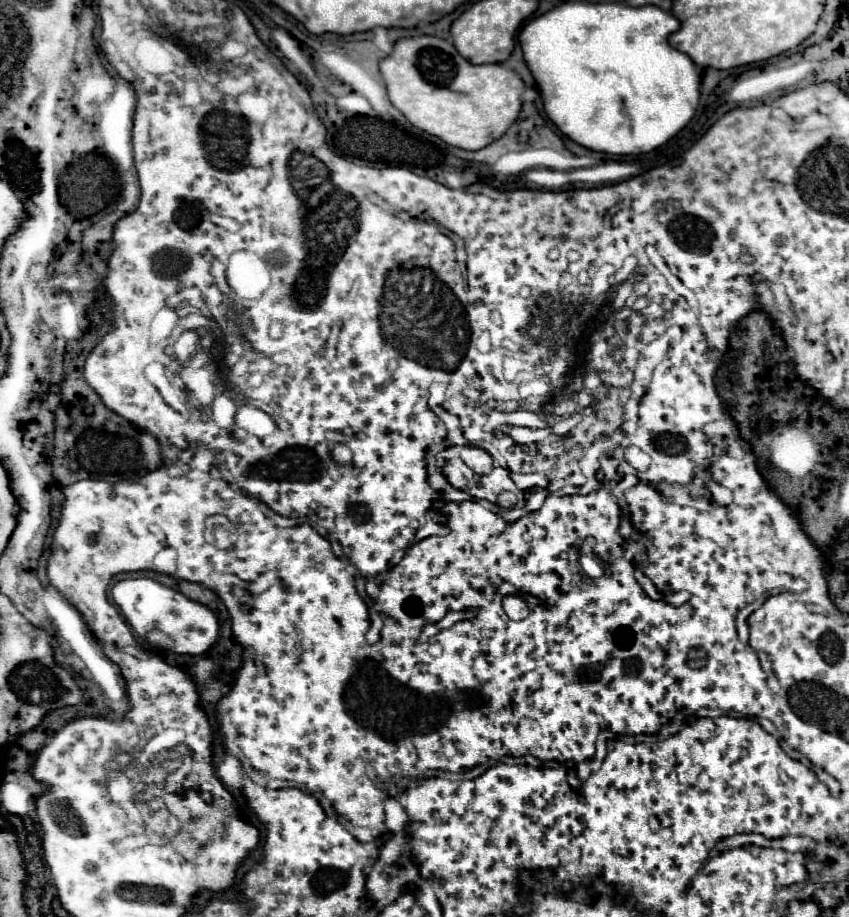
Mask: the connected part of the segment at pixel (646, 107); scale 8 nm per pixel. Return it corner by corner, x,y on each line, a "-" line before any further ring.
567,2
563,6
555,6
553,10
533,18
531,22
527,22
525,28
519,34
519,42
521,42
523,54
525,54
525,62
527,62
529,70
533,72
533,76
537,80
537,88
541,92
545,112
565,136
569,136
573,142
577,142
577,144
581,144
581,146
585,146
589,150
595,150
595,152
605,152
605,154
645,154
645,152
651,152
651,150
663,146
681,128
685,128
687,122
693,118
693,114
697,110
697,104
699,104
701,76
697,72
697,66
693,64
693,60
687,54
671,48
669,42
667,42
669,36
679,30
679,26
681,26
679,20
671,12
659,10
657,6
633,8
633,6
619,4
619,2
611,2
611,4
575,4
575,2

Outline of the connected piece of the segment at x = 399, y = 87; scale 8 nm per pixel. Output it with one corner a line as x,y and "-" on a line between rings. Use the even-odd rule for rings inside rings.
417,36
397,40
393,52
381,62
391,104
419,130
463,148
481,150
499,140
519,118
525,84
519,74
501,64
469,64
449,40

